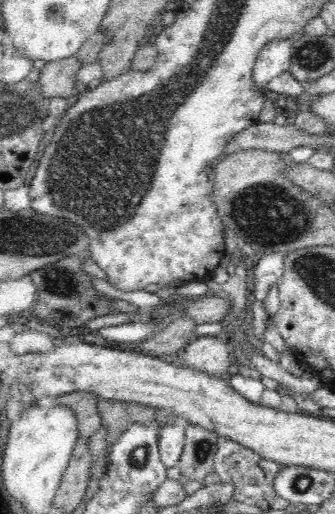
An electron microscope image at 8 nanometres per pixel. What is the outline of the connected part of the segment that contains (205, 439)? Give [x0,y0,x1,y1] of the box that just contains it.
[177,425,220,483]

